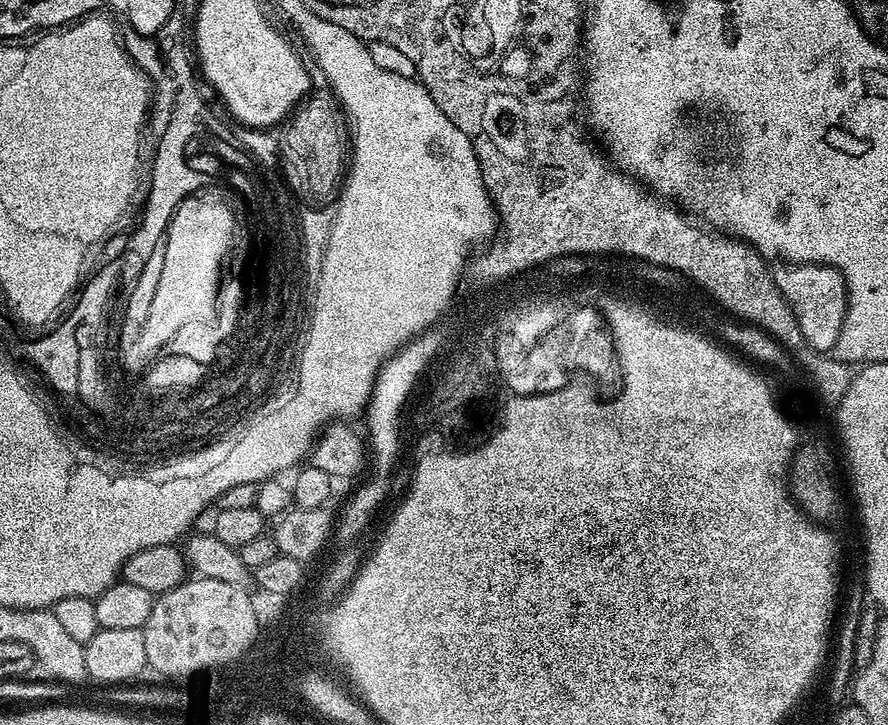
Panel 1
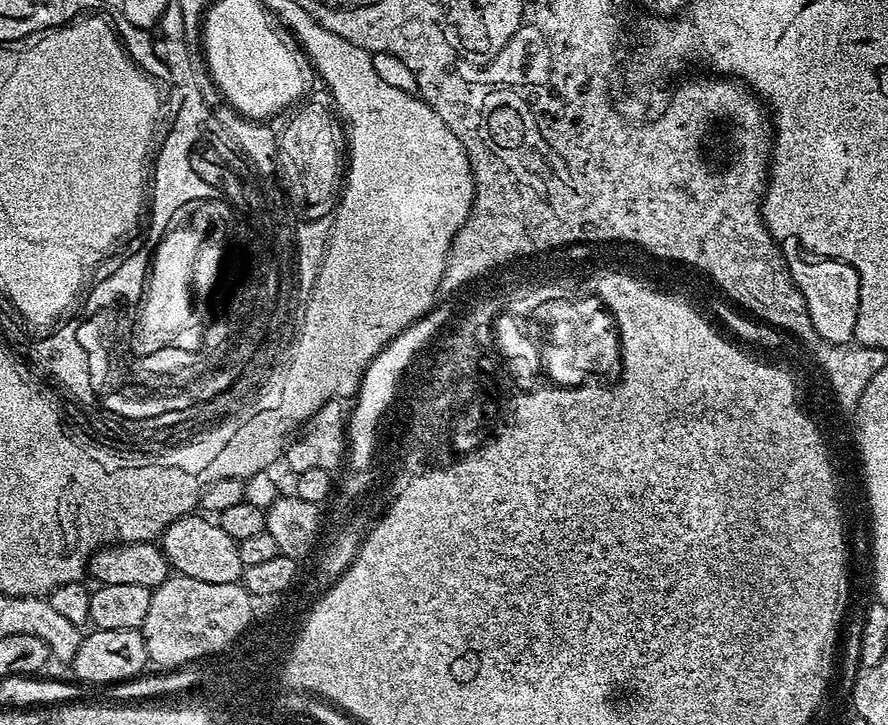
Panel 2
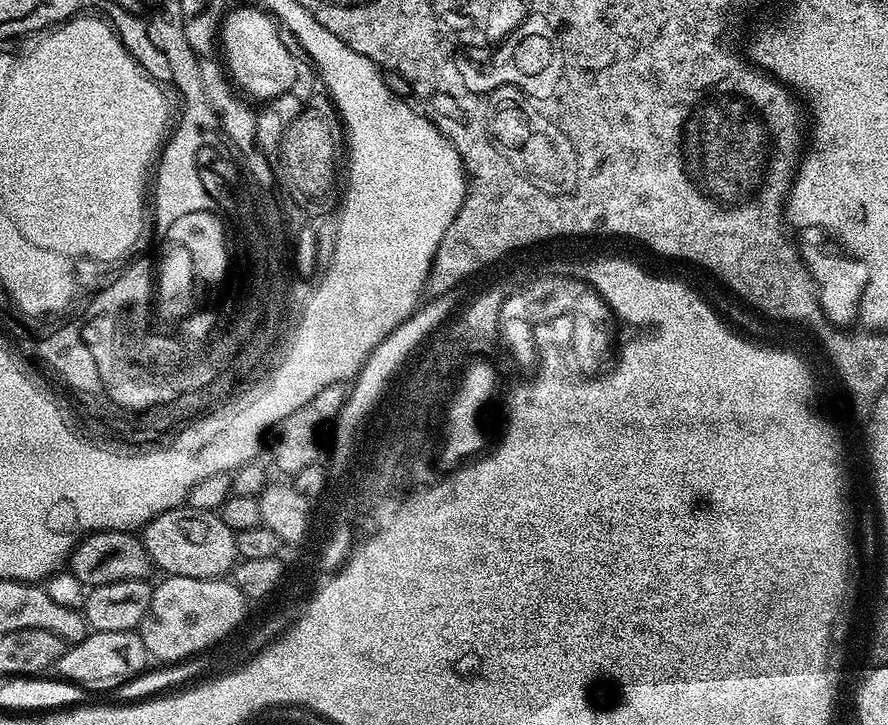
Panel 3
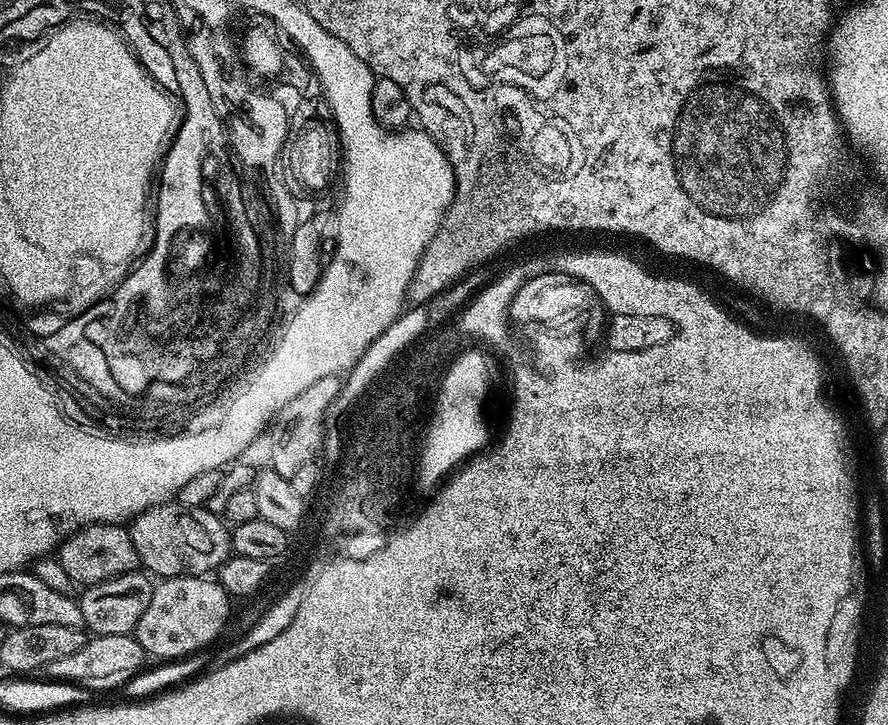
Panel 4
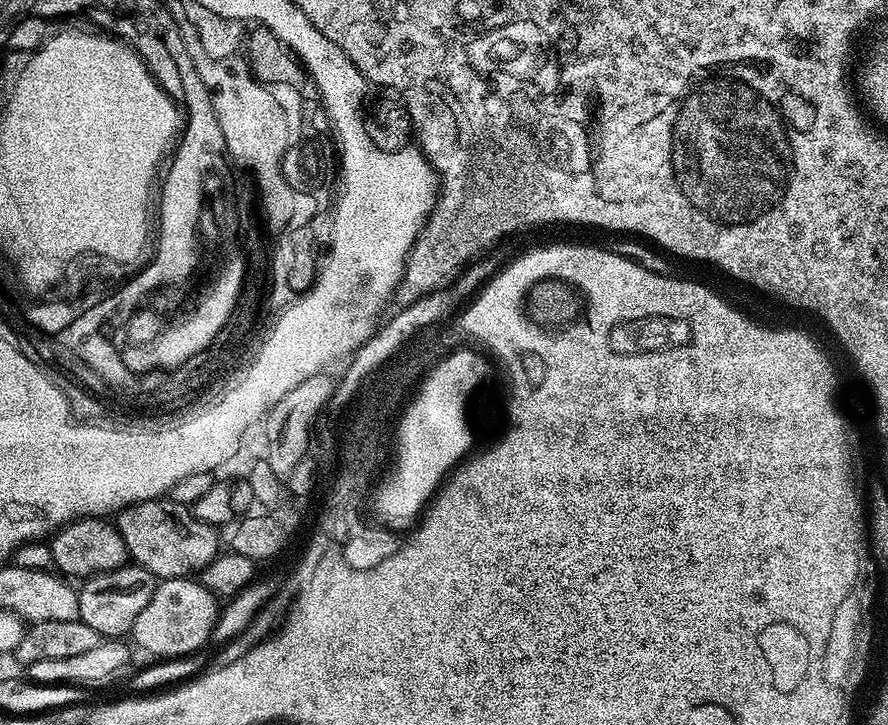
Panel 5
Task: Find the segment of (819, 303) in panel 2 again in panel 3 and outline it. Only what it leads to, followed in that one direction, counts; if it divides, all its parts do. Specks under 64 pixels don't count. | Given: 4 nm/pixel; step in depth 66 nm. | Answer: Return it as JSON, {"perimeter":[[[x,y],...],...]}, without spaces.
{"perimeter":[[[820,227],[801,228],[796,236],[797,252],[818,287],[817,296],[824,316],[829,323],[846,328],[859,319],[862,294],[869,280],[869,267],[848,253],[836,254],[826,249],[826,242],[826,233]]]}

